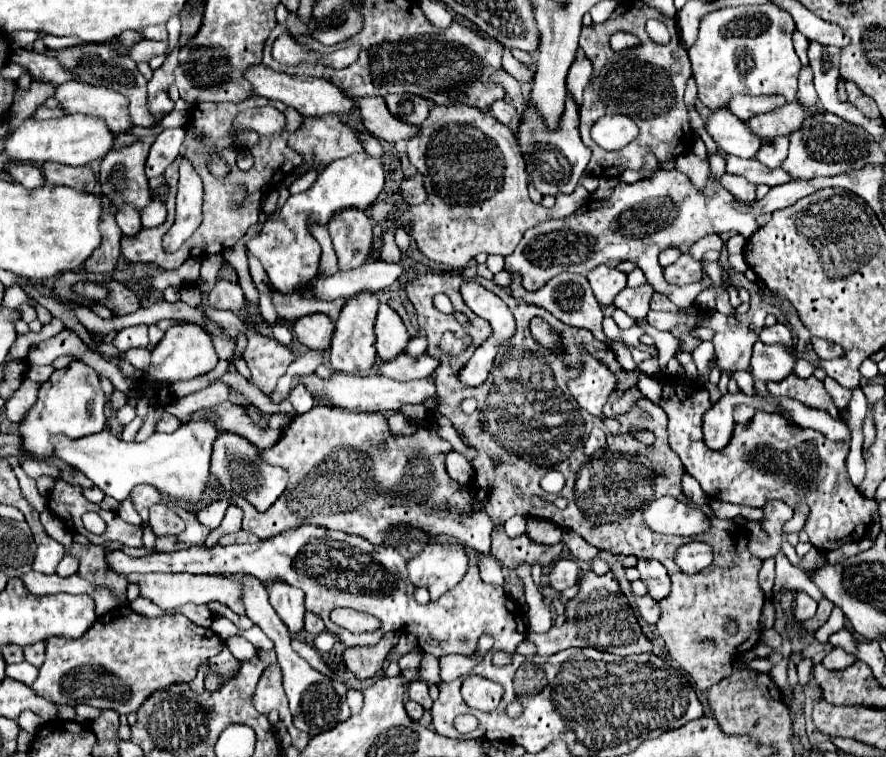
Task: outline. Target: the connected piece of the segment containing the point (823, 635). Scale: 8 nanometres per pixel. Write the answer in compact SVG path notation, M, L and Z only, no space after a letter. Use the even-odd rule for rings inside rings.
M834 607L830 619L818 629L818 633L814 633L814 637L816 637L822 645L828 645L828 637L830 637L832 633L836 633L838 629L842 629L844 625L846 625L846 615L842 615L842 609L840 609L840 607Z

